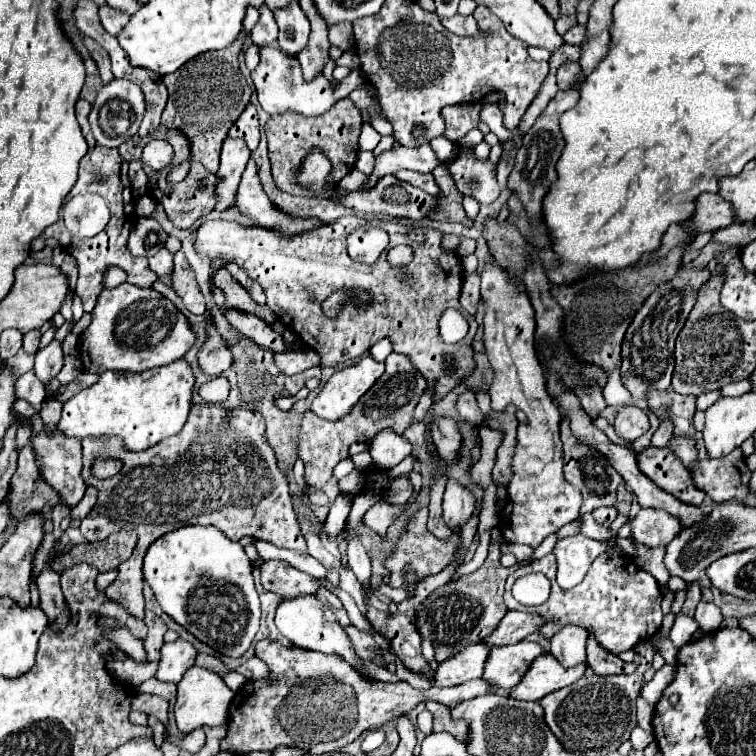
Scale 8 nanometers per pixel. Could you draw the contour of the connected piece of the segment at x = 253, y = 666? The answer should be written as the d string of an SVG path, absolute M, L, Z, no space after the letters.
M256 656L250 658L250 660L246 660L244 664L240 664L236 670L238 670L242 676L250 678L250 680L256 680L256 678L264 678L264 676L268 676L268 668L266 668L266 664L260 662Z

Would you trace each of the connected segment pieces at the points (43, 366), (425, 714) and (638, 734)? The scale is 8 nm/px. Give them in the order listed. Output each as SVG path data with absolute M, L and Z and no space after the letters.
M52 340L46 348L42 348L38 354L36 354L36 364L34 364L34 372L38 376L38 380L48 386L56 376L58 372L62 370L62 346L60 342Z
M425 709L423 712L421 712L417 718L417 726L418 728L426 735L429 735L432 733L433 728L433 716L432 714Z
M636 728L632 732L632 736L630 736L630 742L632 742L634 750L644 750L652 740L654 740L654 734L652 732L646 732L642 728Z

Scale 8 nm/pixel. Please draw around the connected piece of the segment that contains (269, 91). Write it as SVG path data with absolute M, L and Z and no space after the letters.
M274 46L260 48L260 64L256 70L252 70L250 78L254 82L262 110L268 112L270 116L284 114L284 112L296 112L296 114L304 114L304 116L320 116L320 114L328 112L328 108L332 108L332 104L350 96L352 90L356 90L358 86L362 86L366 82L366 76L360 68L354 68L344 80L340 80L340 84L336 88L326 80L324 74L316 76L316 80L304 80L300 62Z

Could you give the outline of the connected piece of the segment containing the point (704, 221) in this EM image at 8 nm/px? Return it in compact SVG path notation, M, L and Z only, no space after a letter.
M704 192L702 196L698 196L696 212L686 222L686 226L696 232L708 232L718 228L728 228L734 222L736 222L736 216L734 216L732 202L724 200L720 194Z

